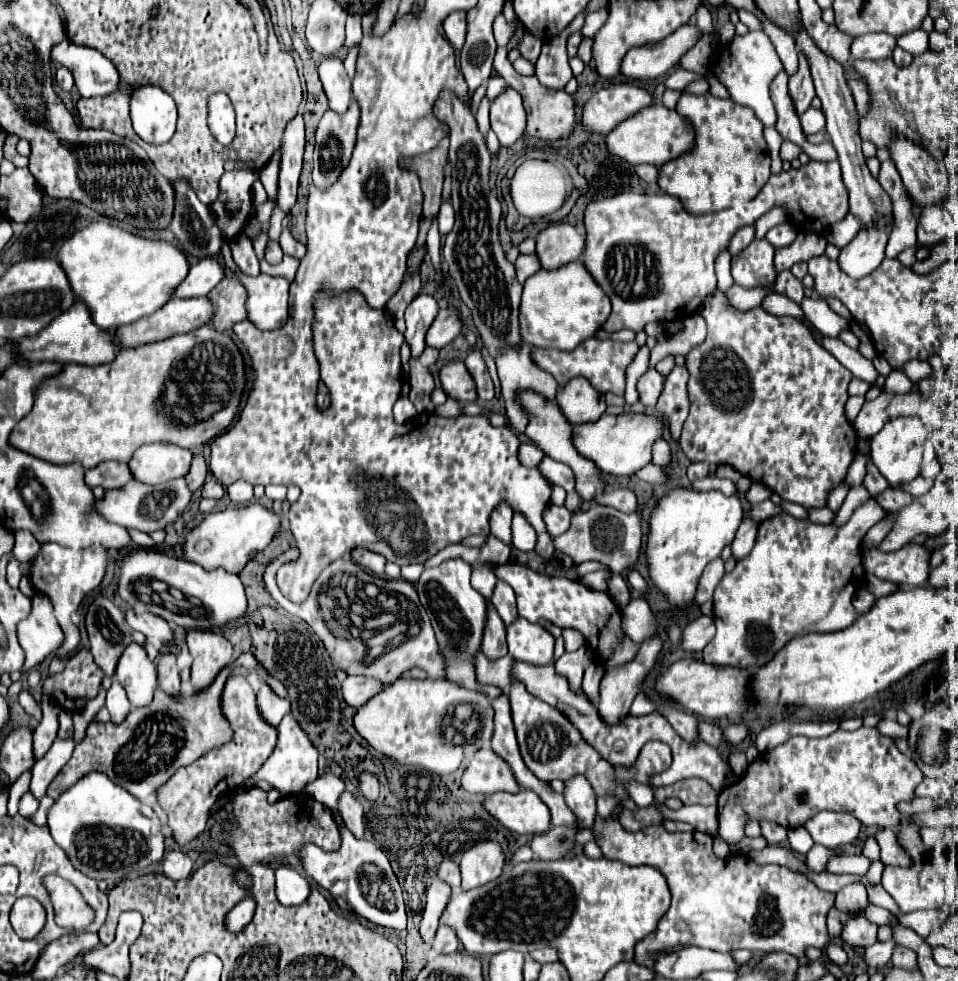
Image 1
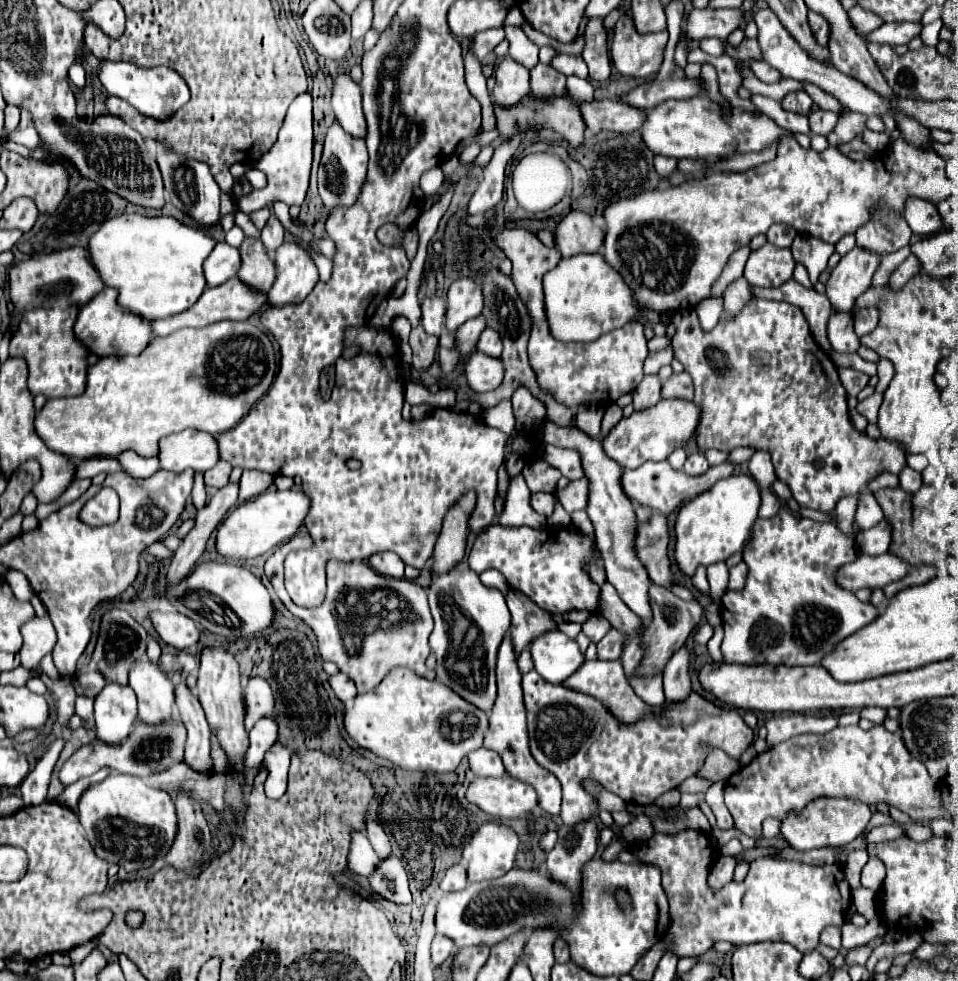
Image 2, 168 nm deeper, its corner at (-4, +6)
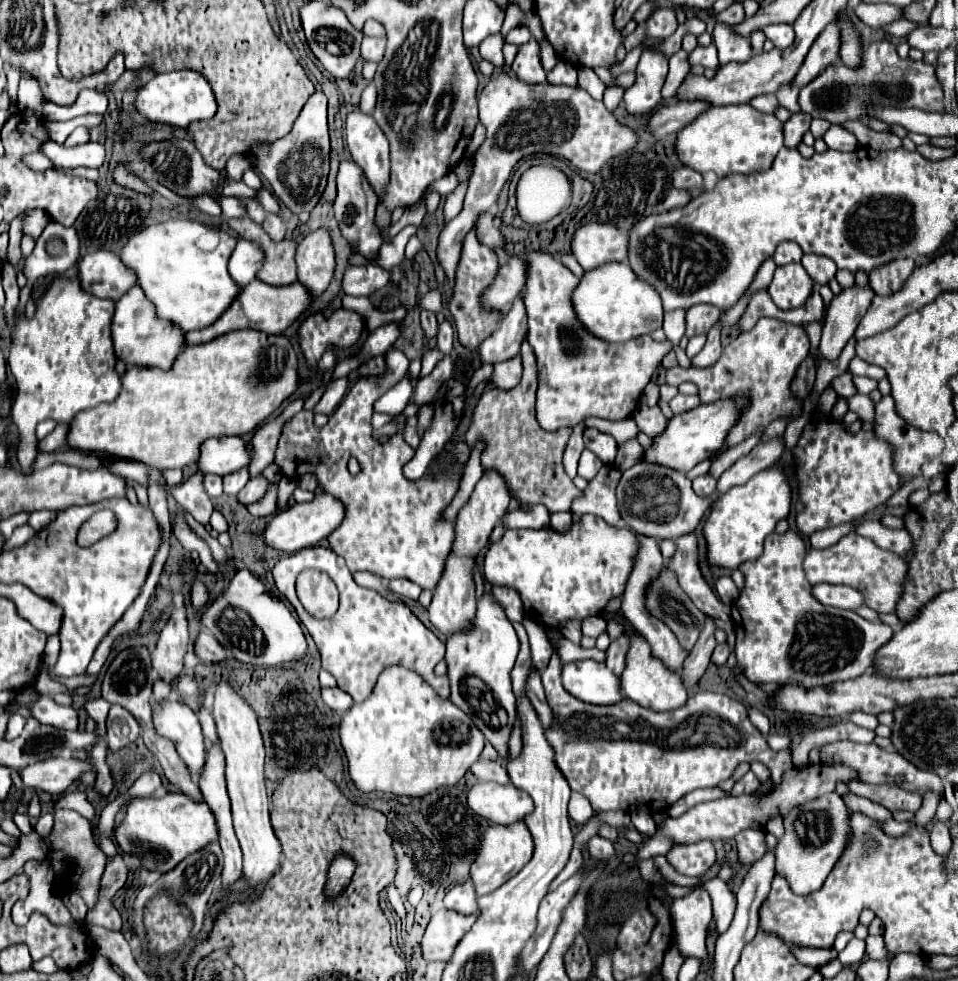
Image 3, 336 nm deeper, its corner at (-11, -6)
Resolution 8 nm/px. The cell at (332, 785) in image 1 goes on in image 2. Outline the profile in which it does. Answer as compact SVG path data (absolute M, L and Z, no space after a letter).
M352 833L352 845L348 855L348 871L354 875L372 875L376 865L380 863L380 857L372 849L370 841L364 833Z

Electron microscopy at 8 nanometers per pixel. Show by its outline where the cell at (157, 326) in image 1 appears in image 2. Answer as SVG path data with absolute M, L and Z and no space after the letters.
M232 277L224 285L208 287L206 293L202 293L202 297L186 313L178 313L178 317L168 317L168 319L154 321L152 323L154 325L154 335L156 337L170 335L170 333L174 333L178 329L184 329L184 327L202 329L206 325L212 325L212 323L218 323L218 321L224 321L224 319L230 319L230 321L246 321L250 315L254 315L256 311L260 311L266 305L268 305L266 293L260 293L260 291L248 287L246 283L242 283L238 277Z

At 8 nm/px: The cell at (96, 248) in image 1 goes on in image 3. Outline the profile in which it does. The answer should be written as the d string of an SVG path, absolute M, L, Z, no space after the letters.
M167 221L159 225L149 225L135 233L123 249L117 251L127 269L131 269L137 277L137 285L141 285L145 297L155 307L157 317L181 327L181 331L193 331L209 327L235 299L239 287L227 273L227 261L235 249L237 239L225 231L215 231L197 221Z

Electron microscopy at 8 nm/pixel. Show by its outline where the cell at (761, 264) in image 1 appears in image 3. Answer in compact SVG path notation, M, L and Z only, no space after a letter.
M793 263L793 265L775 269L773 281L767 287L767 291L773 303L779 309L787 311L787 309L795 309L805 303L805 299L813 291L813 281L801 263Z

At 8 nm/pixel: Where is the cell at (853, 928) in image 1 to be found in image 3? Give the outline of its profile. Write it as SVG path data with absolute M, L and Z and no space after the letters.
M853 939L849 941L849 945L839 953L839 961L843 965L857 965L861 963L865 957L865 941L863 939Z

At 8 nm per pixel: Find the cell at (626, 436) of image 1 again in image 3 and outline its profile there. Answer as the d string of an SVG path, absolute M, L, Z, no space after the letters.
M741 399L733 401L715 401L709 405L699 405L691 411L685 411L681 415L673 415L657 439L653 439L651 447L643 451L641 461L649 461L655 465L665 465L669 469L677 469L681 473L693 469L703 459L709 459L715 455L715 451L721 449L727 431L735 425L739 413L741 413Z

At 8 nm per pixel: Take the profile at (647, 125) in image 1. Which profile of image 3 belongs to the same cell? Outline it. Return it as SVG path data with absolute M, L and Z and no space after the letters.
M725 105L705 109L689 127L677 133L675 153L679 161L699 173L757 173L767 171L783 147L783 123L773 113L761 113L751 105Z

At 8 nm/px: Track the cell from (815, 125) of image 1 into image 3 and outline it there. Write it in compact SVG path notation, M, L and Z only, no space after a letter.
M831 125L827 129L827 133L823 135L823 141L827 143L829 149L835 149L835 151L853 151L853 149L859 149L857 139L847 129L843 129L841 125Z

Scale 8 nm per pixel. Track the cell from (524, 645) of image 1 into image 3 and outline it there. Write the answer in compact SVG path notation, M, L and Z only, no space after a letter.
M593 659L565 663L561 681L567 693L585 703L611 705L621 699L619 677L607 669L605 663L597 663Z

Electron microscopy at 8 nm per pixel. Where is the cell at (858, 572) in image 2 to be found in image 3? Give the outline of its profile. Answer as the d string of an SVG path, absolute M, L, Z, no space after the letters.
M815 585L813 595L823 605L839 607L839 609L857 609L865 603L865 597L859 589L853 589L851 585Z

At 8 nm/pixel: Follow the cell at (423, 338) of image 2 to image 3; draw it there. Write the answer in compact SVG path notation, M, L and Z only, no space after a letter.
M421 311L421 327L425 331L427 339L433 339L437 335L437 317L431 311Z

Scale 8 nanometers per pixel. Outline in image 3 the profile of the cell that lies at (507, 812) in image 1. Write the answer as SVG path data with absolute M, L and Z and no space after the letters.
M477 783L467 795L467 803L477 815L497 825L513 825L533 813L531 797L511 783Z

